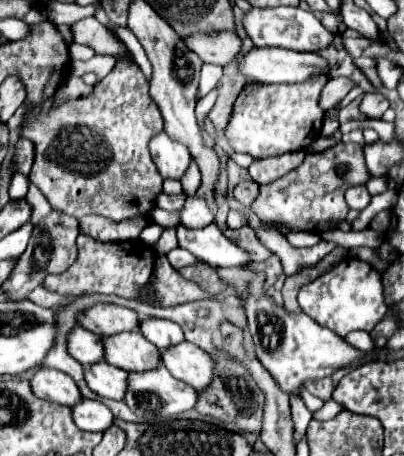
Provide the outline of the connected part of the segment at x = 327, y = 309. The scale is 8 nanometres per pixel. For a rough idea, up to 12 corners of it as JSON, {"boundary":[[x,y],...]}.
{"boundary":[[342,260],[298,294],[302,312],[346,336],[388,310],[380,274]]}

